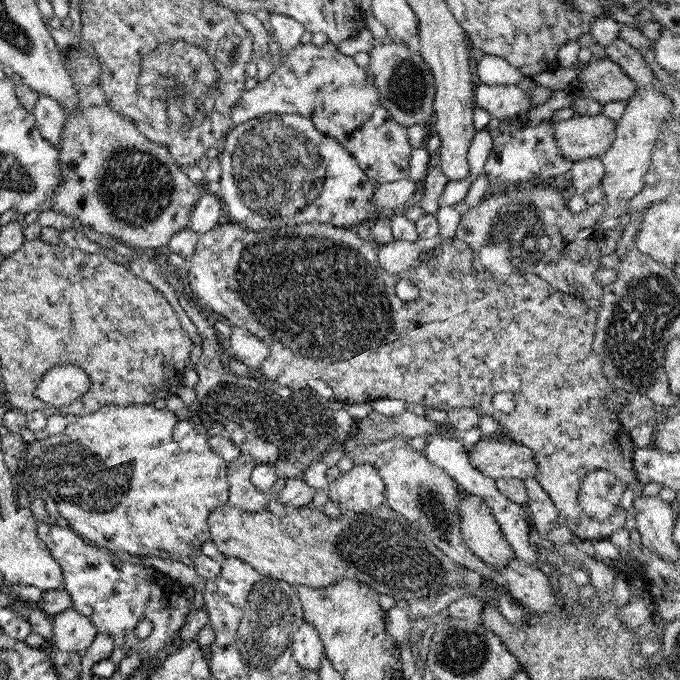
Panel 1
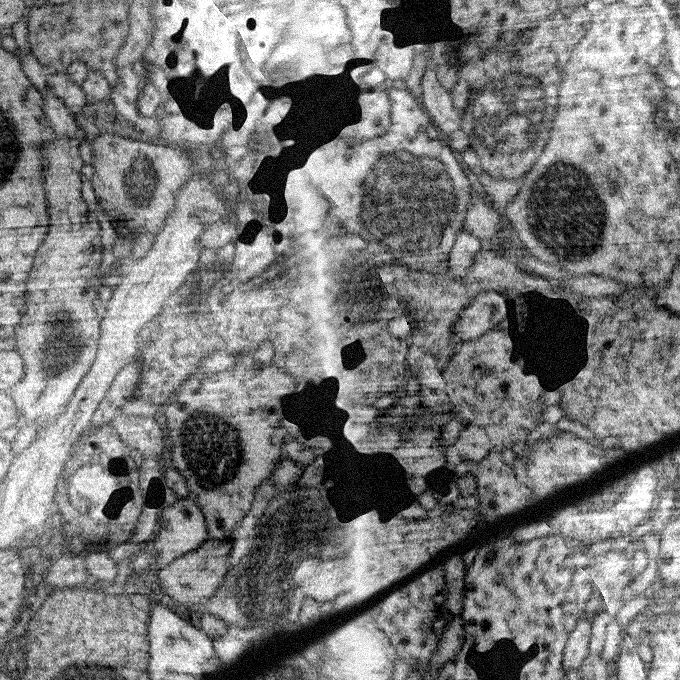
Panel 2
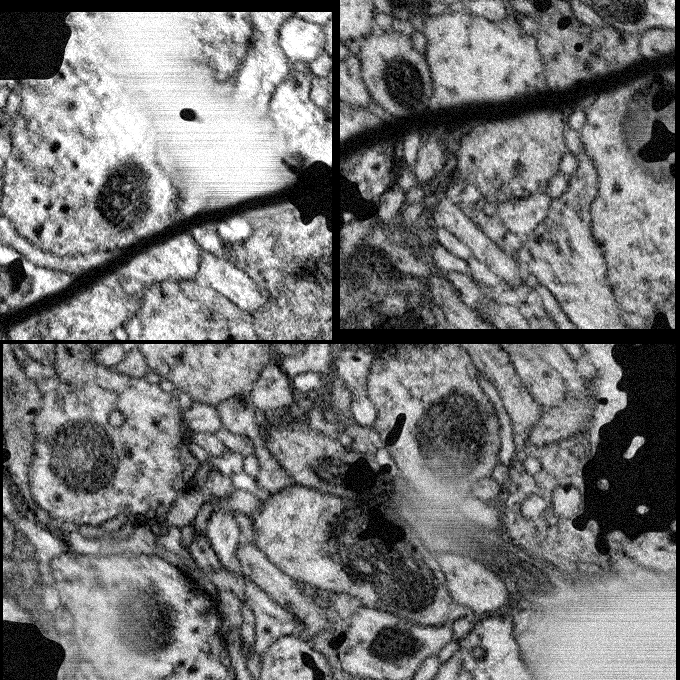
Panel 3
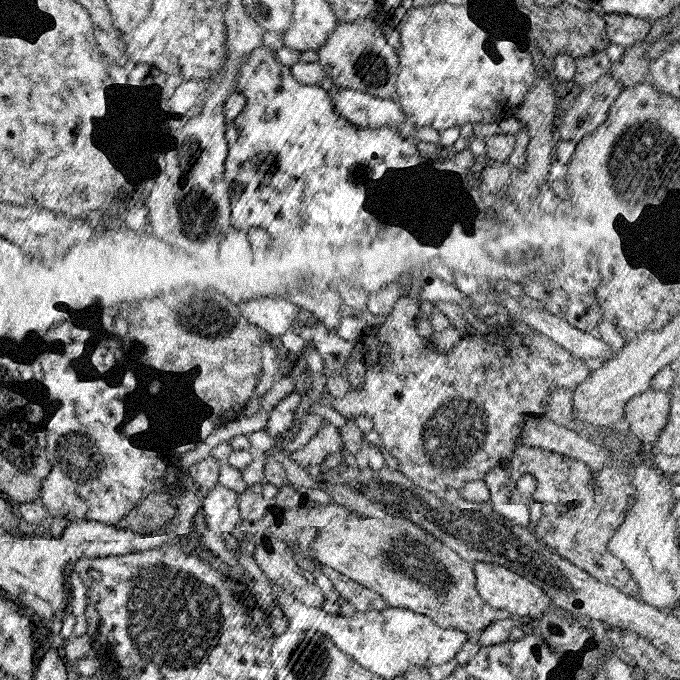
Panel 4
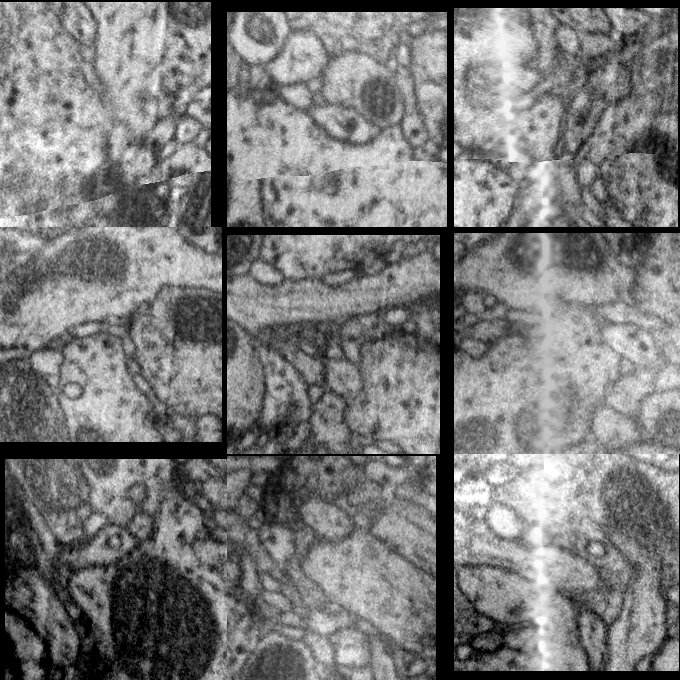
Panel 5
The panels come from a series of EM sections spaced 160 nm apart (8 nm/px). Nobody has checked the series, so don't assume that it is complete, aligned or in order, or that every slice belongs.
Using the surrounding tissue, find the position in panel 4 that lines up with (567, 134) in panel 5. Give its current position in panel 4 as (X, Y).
(559, 139)

